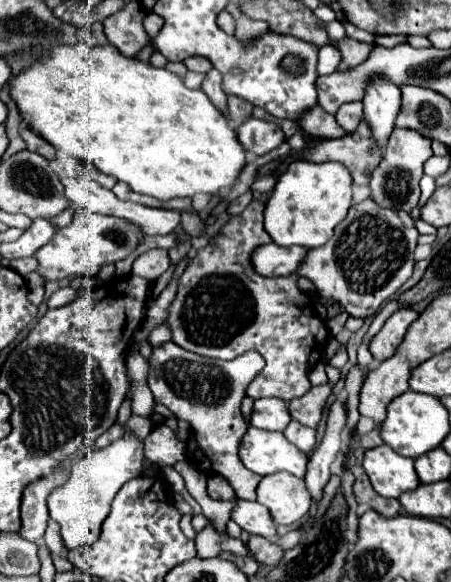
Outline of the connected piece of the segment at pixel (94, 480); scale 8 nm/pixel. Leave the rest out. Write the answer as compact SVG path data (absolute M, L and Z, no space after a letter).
M115 440L107 448L89 452L81 462L73 466L69 480L51 492L51 496L47 498L49 516L59 522L61 540L67 552L97 542L101 534L101 524L109 516L115 494L127 480L141 474L143 460L145 454L141 440Z

